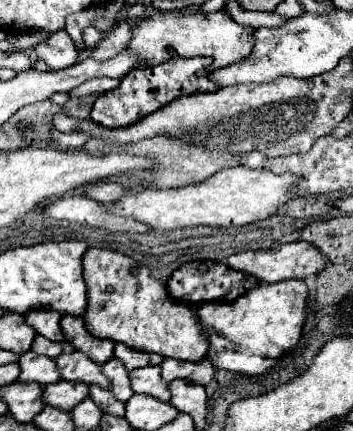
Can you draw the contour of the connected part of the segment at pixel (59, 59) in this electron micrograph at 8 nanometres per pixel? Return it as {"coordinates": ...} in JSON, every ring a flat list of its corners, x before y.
{"coordinates":[[65,31,53,33,49,41,39,43,35,51,37,51,37,59,43,59,53,71,75,65,79,57,79,49,75,47,73,39]]}

